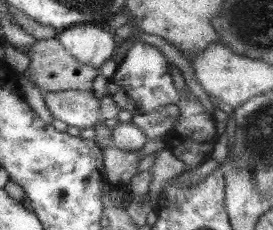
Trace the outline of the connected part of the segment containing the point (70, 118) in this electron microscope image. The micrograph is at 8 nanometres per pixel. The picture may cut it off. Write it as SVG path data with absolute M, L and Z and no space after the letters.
M85 91L43 92L45 105L52 116L68 126L87 129L102 120L100 99Z

